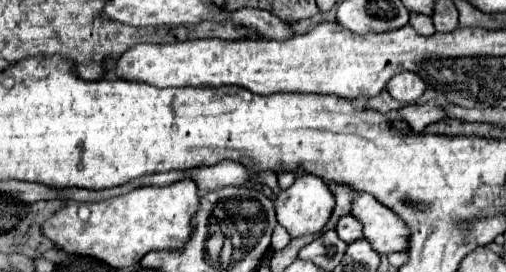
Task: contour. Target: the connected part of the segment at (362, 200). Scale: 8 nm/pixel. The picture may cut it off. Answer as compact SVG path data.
M357 194L351 202L351 214L363 224L363 236L379 254L407 250L409 228L371 194Z

